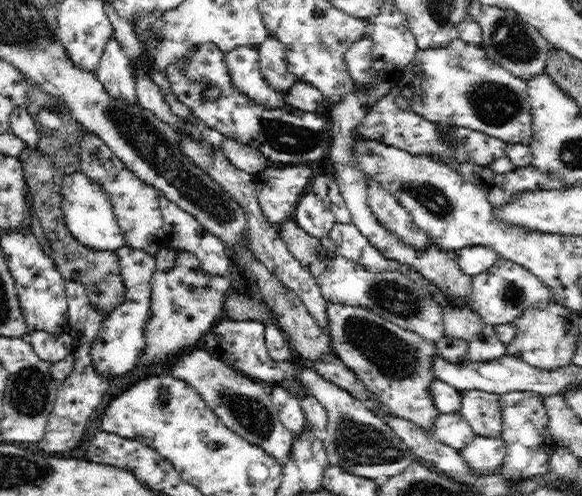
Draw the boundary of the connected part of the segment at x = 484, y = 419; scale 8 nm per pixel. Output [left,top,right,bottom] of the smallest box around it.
[459,391,502,436]

